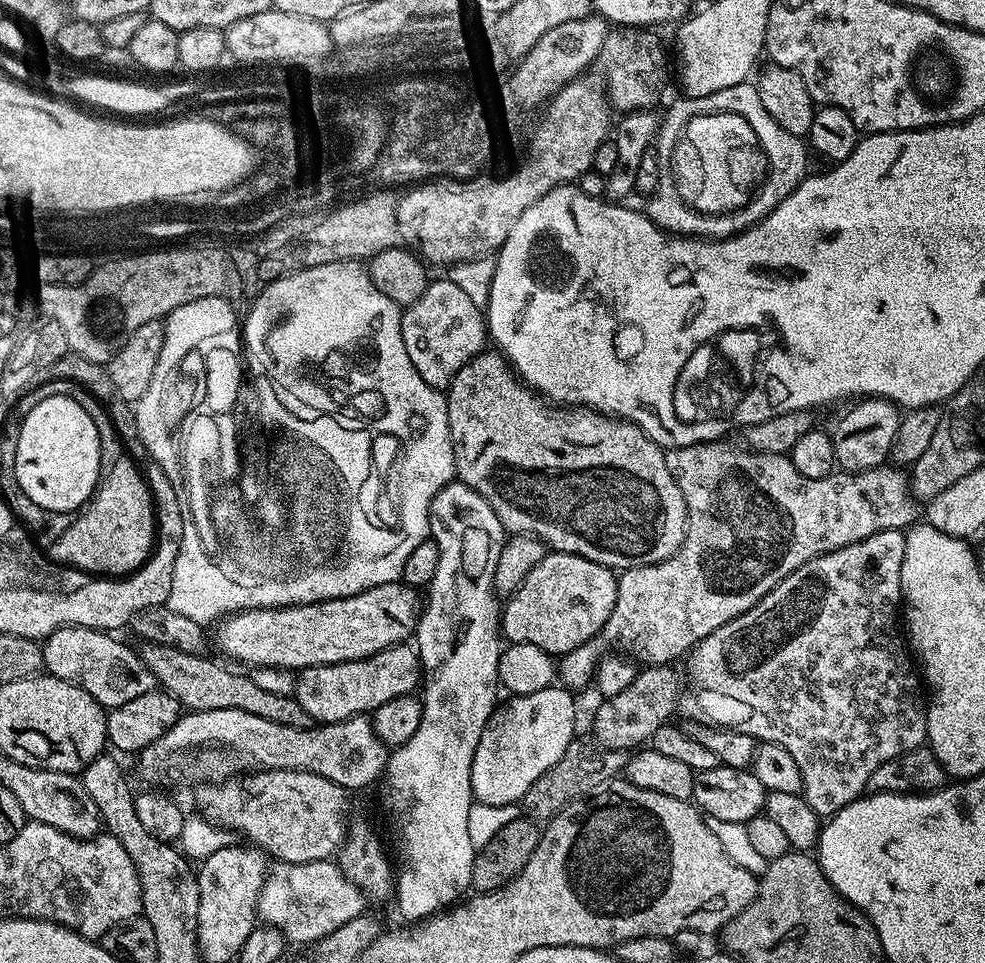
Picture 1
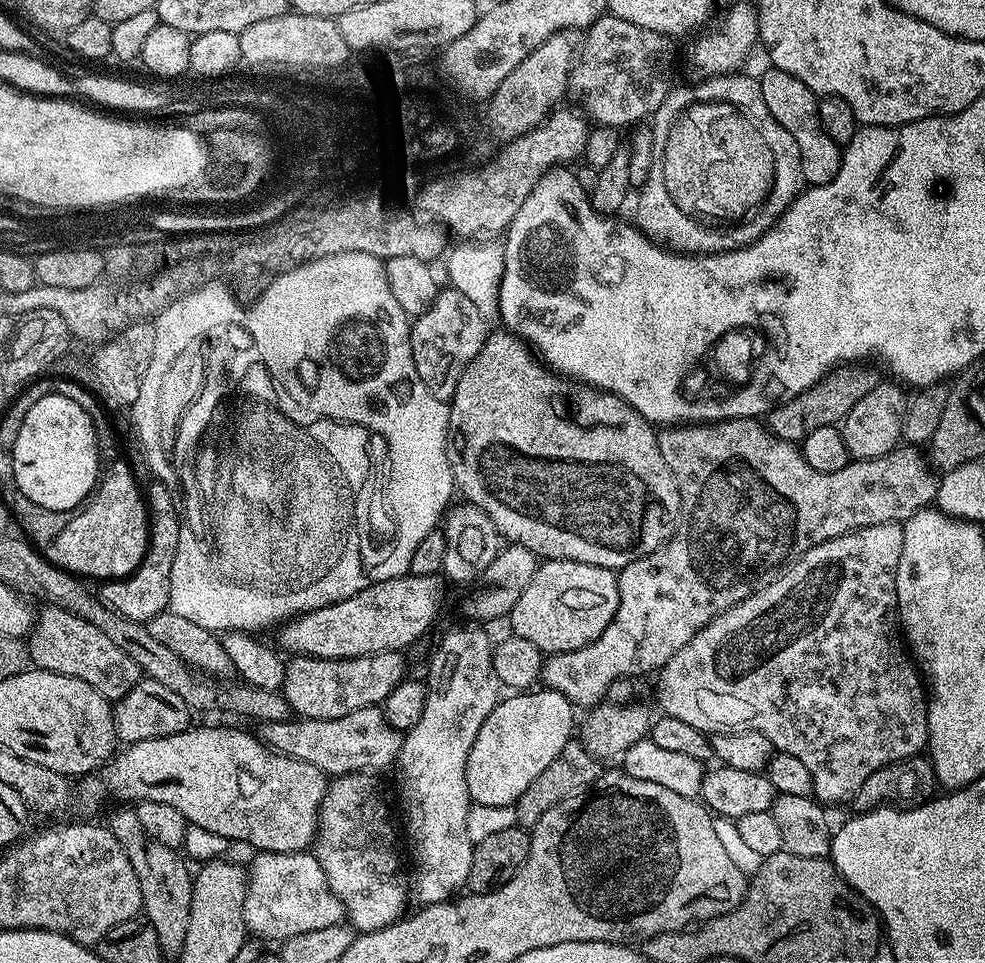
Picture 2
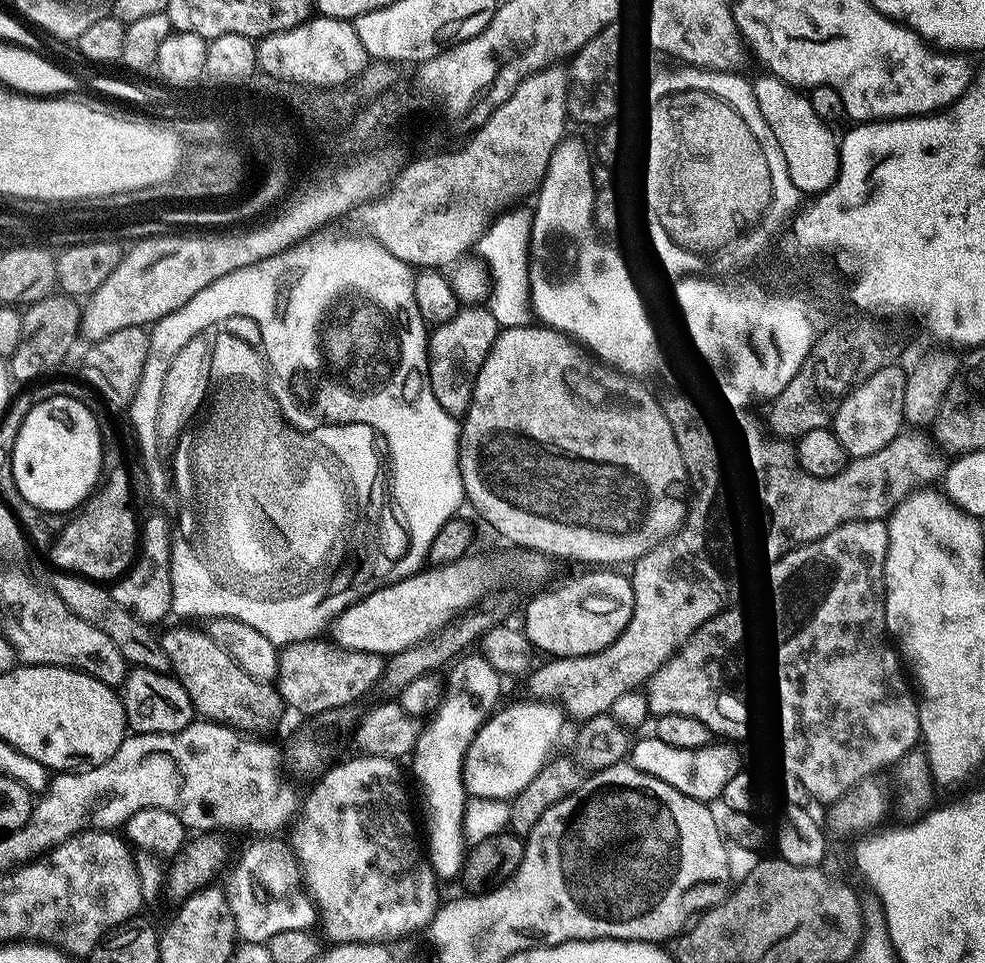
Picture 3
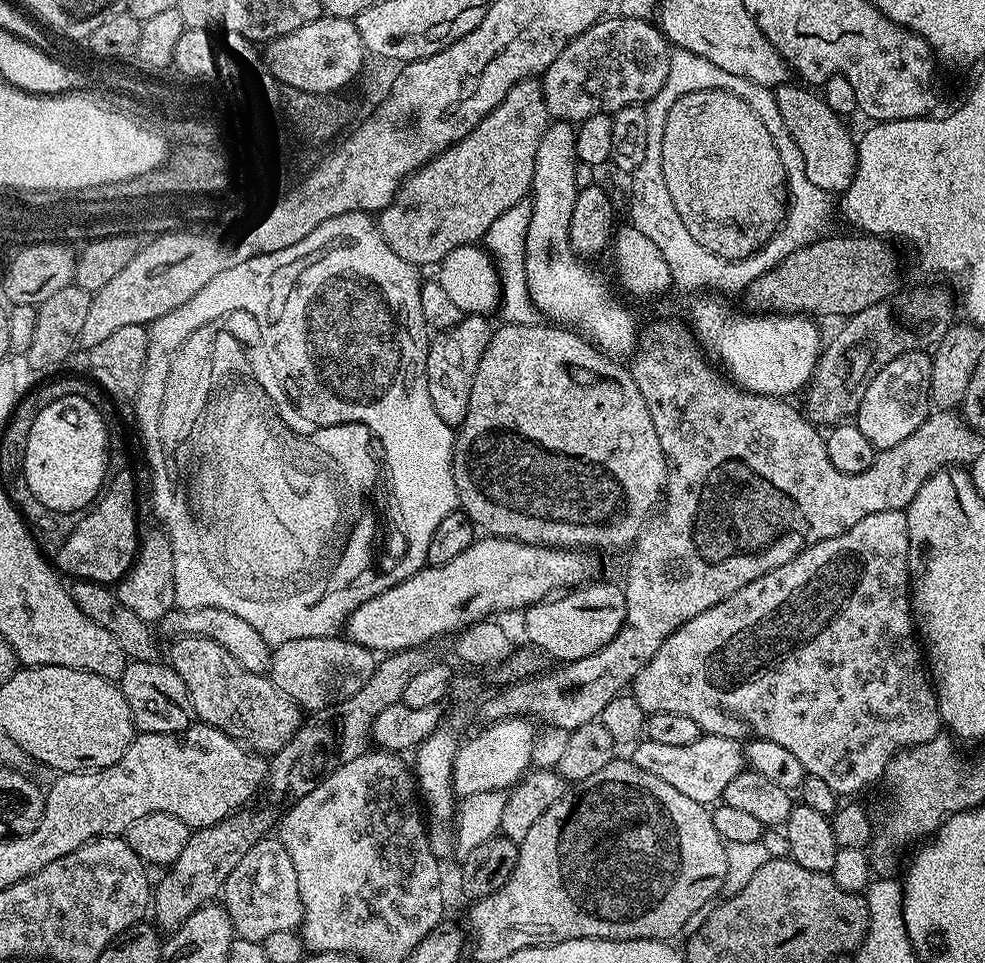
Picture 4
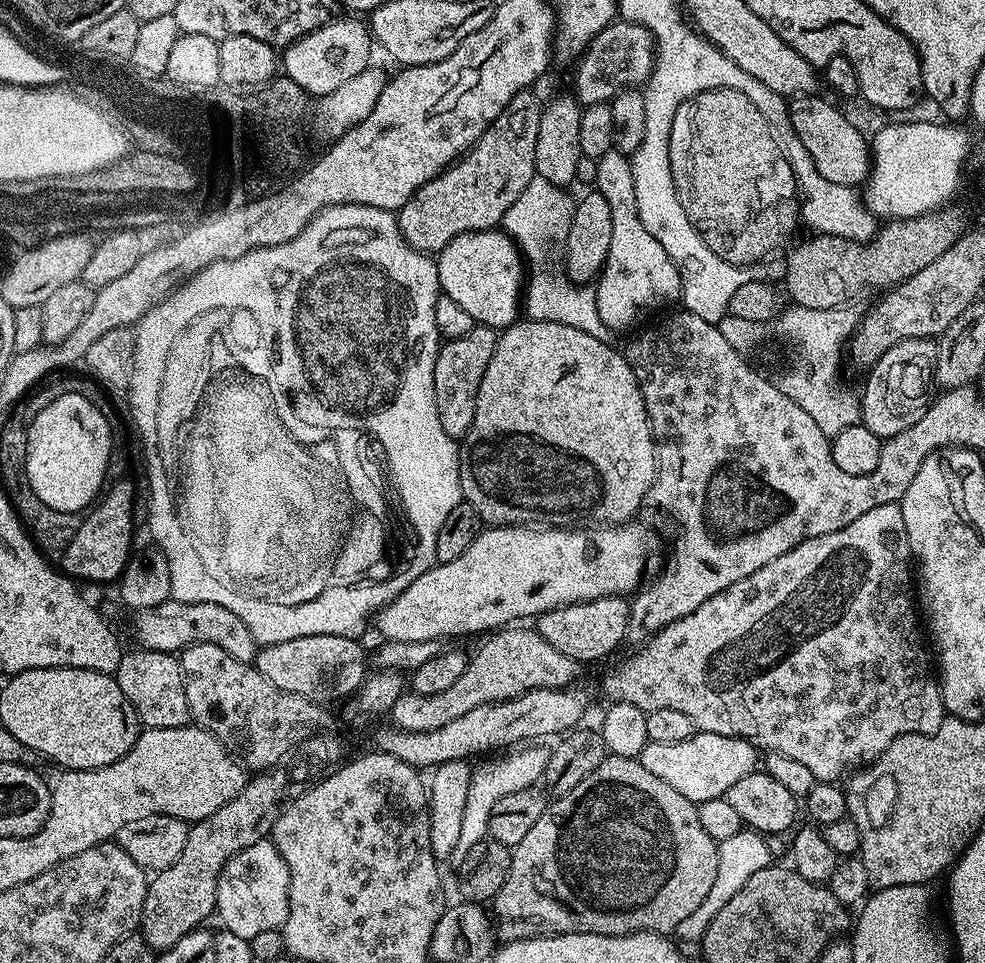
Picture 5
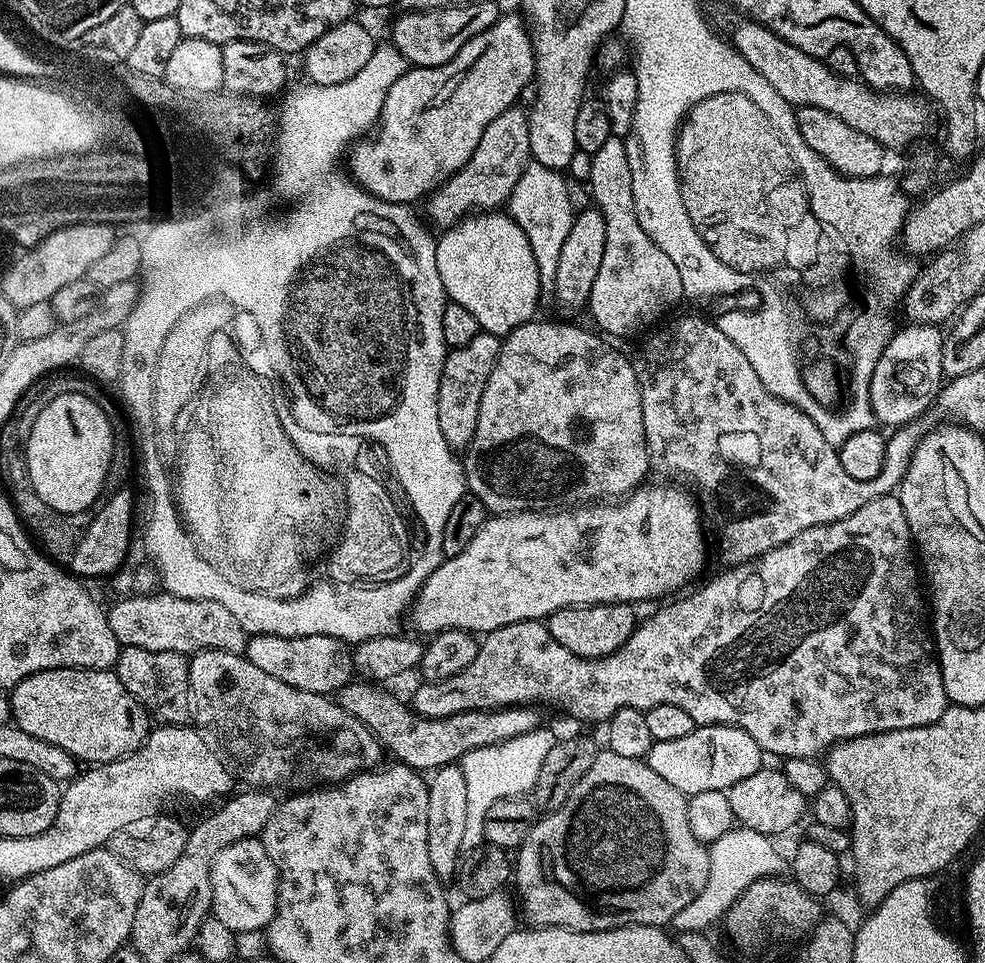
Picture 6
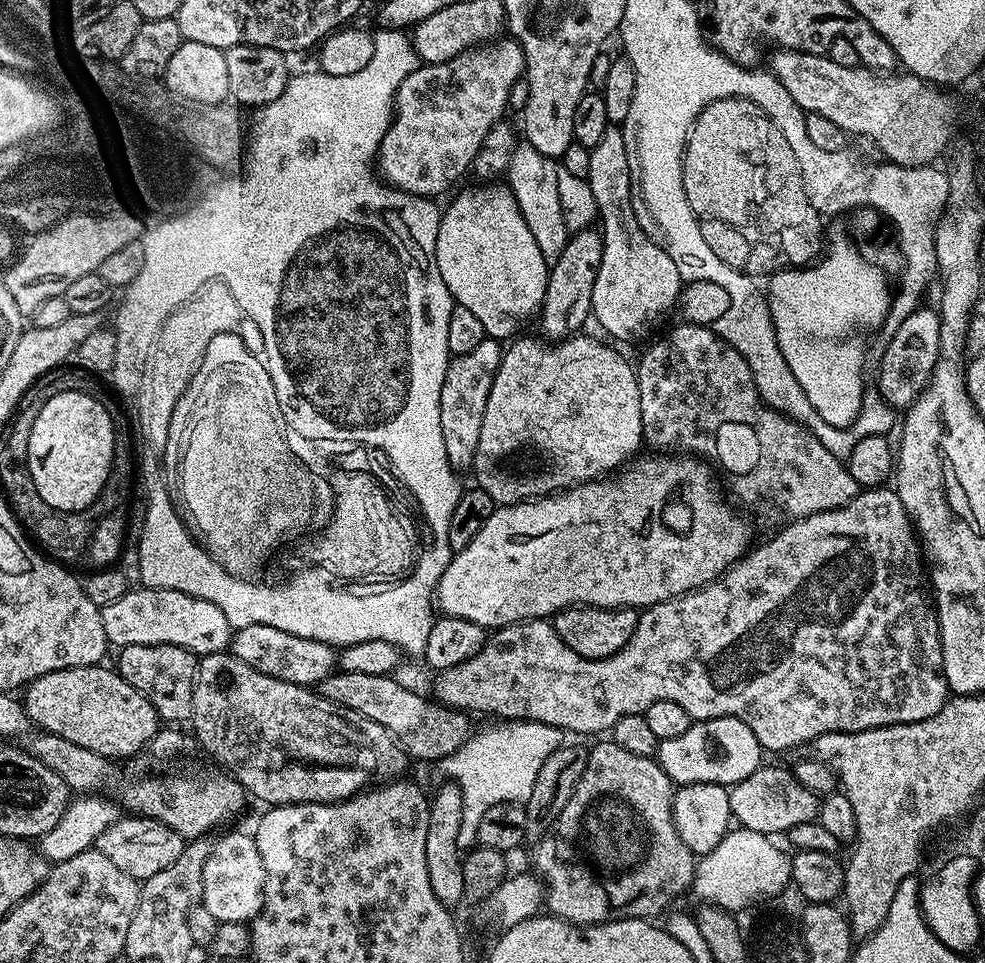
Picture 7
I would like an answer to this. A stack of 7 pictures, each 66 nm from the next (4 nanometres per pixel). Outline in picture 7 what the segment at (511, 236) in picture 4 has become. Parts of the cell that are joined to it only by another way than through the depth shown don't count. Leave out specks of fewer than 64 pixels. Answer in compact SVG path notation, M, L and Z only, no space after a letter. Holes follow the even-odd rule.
M522 142L517 145L511 156L506 173L507 185L513 192L528 228L536 238L538 248L542 250L549 264L558 260L570 235L562 215L562 204L559 201L558 174L560 171L559 163L553 157L542 155L534 147Z

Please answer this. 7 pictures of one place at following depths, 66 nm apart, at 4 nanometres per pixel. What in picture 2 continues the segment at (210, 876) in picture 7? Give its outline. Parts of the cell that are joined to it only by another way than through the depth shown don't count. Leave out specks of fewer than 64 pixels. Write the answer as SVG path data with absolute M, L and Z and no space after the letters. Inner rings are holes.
M305 850L302 852L262 852L257 851L256 856L252 860L252 865L247 865L246 875L248 885L246 886L246 894L244 895L244 926L249 933L252 932L256 936L265 936L268 940L276 940L275 942L283 942L289 940L291 936L298 934L306 934L310 930L326 930L326 926L334 926L341 923L345 919L346 913L342 902L330 890L330 886L326 882L326 874L322 870L322 866L317 862L315 855L311 851Z

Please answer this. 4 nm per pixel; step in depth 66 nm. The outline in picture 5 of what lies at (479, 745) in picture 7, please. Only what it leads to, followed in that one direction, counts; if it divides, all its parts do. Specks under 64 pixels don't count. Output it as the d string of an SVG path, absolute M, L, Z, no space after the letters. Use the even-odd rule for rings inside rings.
M524 746L512 750L509 756L496 760L493 764L484 764L471 773L469 793L466 794L465 813L462 816L462 834L459 835L458 846L454 847L450 860L453 865L460 865L462 858L470 854L470 849L478 846L488 836L490 810L498 798L506 798L506 794L514 794L514 790L533 787L543 777L548 761L549 749L540 746Z

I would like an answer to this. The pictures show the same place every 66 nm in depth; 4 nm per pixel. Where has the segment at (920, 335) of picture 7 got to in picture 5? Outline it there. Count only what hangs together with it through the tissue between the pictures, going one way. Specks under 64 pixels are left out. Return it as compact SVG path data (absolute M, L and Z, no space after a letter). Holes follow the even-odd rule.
M935 339L903 340L890 346L890 350L886 350L886 354L882 354L882 358L872 365L859 399L862 423L876 436L887 438L898 434L914 426L914 422L926 414L928 405L934 399L932 388L936 378L937 347Z

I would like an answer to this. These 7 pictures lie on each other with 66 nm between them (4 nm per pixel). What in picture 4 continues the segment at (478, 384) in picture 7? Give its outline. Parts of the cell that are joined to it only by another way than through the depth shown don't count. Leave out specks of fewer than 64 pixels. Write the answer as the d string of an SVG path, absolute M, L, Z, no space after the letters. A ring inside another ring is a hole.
M465 315L453 328L433 335L428 345L428 361L426 362L426 378L430 390L430 402L434 402L434 410L449 426L459 426L466 418L466 410L470 406L470 386L474 386L474 374L478 374L478 362L482 362L482 354L490 342L494 331L483 315Z

